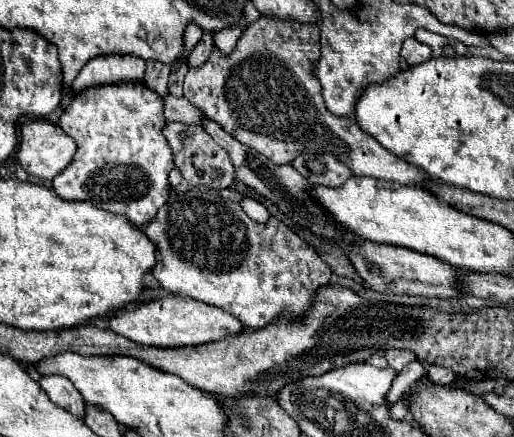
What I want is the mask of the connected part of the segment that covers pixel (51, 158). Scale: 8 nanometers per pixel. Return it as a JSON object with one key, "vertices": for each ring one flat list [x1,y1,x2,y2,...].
{"vertices":[[34,119,26,121,20,127,20,147,18,147,18,163,28,175,34,175,44,181,52,181,58,173,68,167,76,155,76,141,66,135,58,125,48,123,46,119]]}

